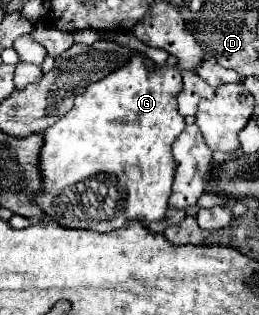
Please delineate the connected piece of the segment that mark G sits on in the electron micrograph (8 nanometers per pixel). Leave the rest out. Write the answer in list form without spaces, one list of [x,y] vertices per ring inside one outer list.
[[[135,55],[131,63],[109,73],[105,79],[87,85],[85,93],[75,97],[73,109],[53,127],[43,131],[45,141],[39,153],[41,191],[33,197],[35,205],[39,205],[49,219],[65,229],[91,229],[107,233],[123,229],[131,221],[139,221],[145,227],[161,221],[169,207],[167,199],[175,177],[171,145],[185,129],[183,115],[177,113],[175,95],[179,89],[181,77],[177,69],[163,65],[157,71],[149,71],[143,65],[143,55]]]

